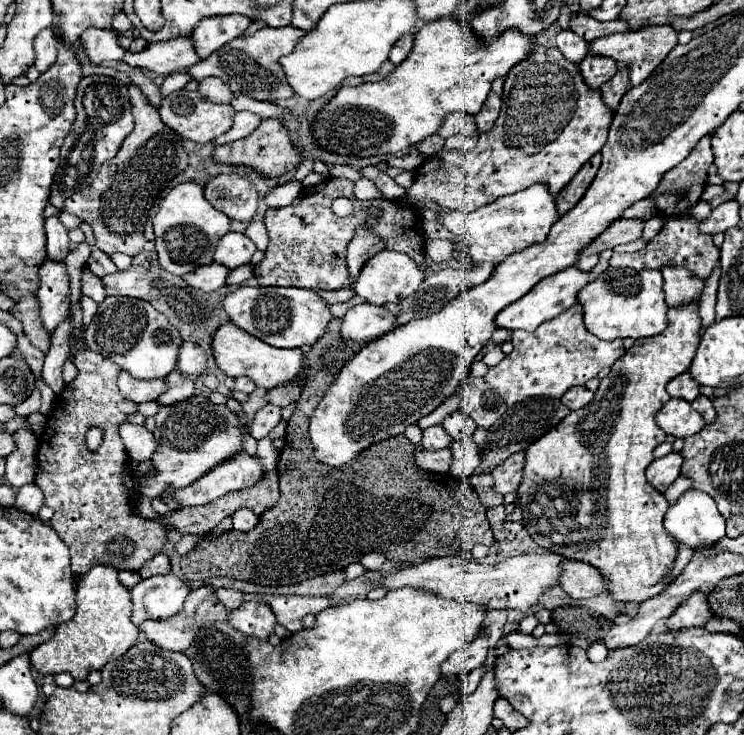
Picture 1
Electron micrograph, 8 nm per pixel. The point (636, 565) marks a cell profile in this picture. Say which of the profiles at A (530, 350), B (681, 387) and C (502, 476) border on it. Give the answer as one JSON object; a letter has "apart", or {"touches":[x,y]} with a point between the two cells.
{"A":{"touches":[618,359]},"B":{"touches":[670,380]},"C":{"touches":[521,473]}}

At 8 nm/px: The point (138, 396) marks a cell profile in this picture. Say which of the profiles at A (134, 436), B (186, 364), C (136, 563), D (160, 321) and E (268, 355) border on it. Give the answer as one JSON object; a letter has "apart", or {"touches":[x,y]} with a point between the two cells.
{"A":"apart","B":"apart","C":{"touches":[120,391]},"D":{"touches":[139,378]},"E":"apart"}

